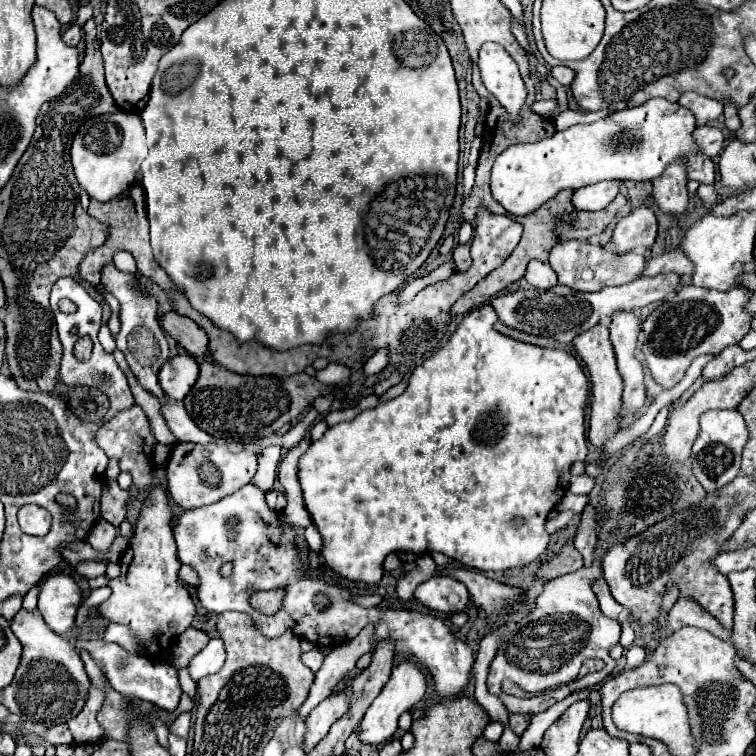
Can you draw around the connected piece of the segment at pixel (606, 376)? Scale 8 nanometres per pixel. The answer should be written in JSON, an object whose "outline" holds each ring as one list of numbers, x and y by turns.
{"outline":[[594,326,588,332,580,334,574,338,574,350,576,354,586,362,588,376,590,376,590,430,588,438,594,446,604,446,606,440,610,440,618,430,620,430,620,408,622,408,622,388,624,380,616,368,616,358,614,358,614,348,608,338,608,328,606,326]]}

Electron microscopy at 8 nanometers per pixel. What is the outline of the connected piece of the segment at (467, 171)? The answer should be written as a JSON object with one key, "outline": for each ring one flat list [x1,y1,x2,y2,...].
{"outline":[[468,164,463,171,463,202,471,192,475,181,476,165]]}

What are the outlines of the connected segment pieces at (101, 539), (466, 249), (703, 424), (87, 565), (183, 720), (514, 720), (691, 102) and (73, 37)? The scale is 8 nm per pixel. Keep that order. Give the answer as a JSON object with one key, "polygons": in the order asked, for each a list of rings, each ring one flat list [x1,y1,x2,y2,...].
{"polygons":[[[100,518,100,520,94,524,94,528,92,528,90,536,88,536,88,542,90,542,96,550,106,552,106,550,110,548,110,544,112,544,114,536,116,536,116,528,114,528,110,522,106,522,104,518]],[[471,241,466,242,466,244,458,244,456,250,454,250,454,262,456,262,456,270,468,270,472,264,472,259,470,256,470,246]],[[710,410,700,418,700,434,692,446,692,472,706,492,714,492,740,474,742,448,748,442,748,428,738,410]],[[86,561,81,562,74,567,74,570,77,574,82,577,87,577,87,579,95,578,101,575,104,575,106,572,107,564,106,562,95,562,95,561]],[[184,712,184,714,180,714,180,716,172,722,170,732,186,740,186,738,188,738,188,730,190,730,190,712]],[[512,714,509,717,509,726,518,732,518,736,521,736,528,728,530,718,532,718,532,714]],[[696,92,682,94,682,98,678,100,678,104,684,106,684,108,688,108,690,112,694,112,698,126,710,124,710,122,718,120,720,114,722,114,722,104,718,100,706,98,706,96,696,94]],[[76,22,76,24,68,26,68,28,66,28,66,32,62,34,62,38,64,38,64,42,66,42,66,44,76,46,76,44,80,42,80,38,82,38,82,28,80,28,80,22]]]}

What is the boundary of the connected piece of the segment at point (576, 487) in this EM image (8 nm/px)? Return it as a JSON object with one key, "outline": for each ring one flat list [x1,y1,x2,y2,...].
{"outline":[[572,476,568,490,572,494,590,494,592,488,594,488,594,478,590,478,590,476]]}

